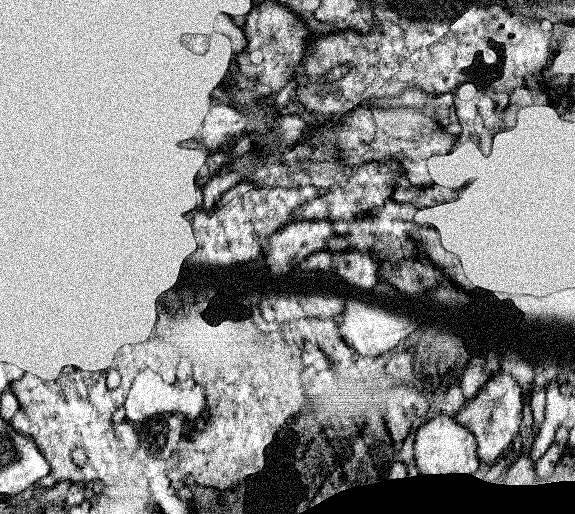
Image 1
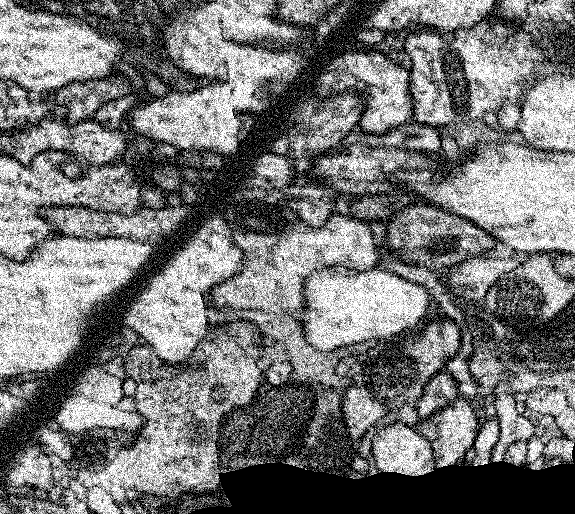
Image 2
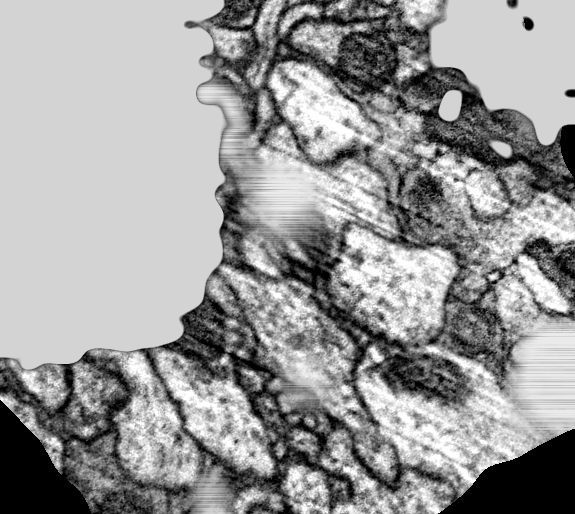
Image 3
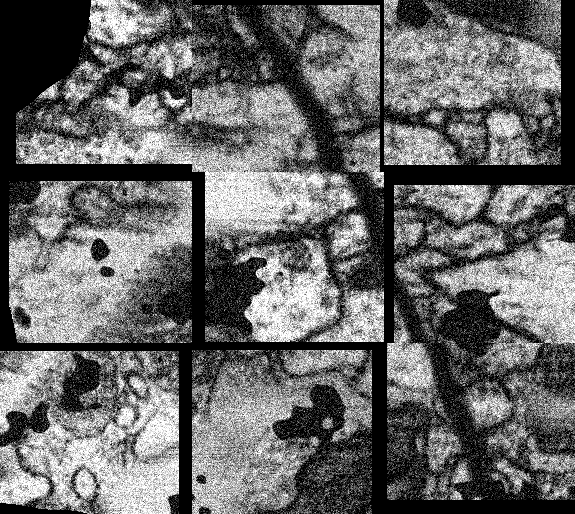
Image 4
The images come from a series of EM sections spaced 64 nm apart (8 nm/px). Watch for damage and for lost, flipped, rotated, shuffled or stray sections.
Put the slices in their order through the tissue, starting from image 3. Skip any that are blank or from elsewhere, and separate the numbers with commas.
3, 2, 1, 4

